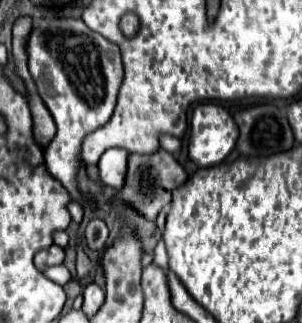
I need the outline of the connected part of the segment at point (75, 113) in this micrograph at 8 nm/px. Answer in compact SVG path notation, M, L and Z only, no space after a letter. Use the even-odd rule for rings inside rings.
M43 19L29 35L27 53L29 71L57 125L57 135L45 149L45 167L73 199L79 199L77 173L83 167L83 139L111 119L121 87L123 65L119 47L91 31L81 19Z

